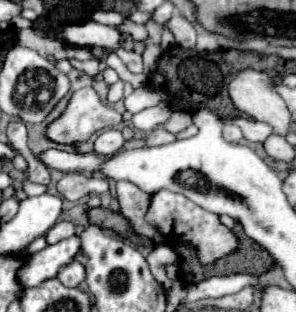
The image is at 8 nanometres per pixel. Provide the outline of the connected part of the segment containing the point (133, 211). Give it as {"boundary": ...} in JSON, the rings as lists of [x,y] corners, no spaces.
{"boundary":[[[117,181],[117,199],[119,199],[119,207],[121,207],[121,215],[129,221],[131,229],[137,235],[149,237],[155,243],[163,243],[163,235],[157,233],[145,219],[145,209],[149,205],[151,195],[147,195],[145,191],[139,191],[139,187],[135,187],[129,181]]]}

